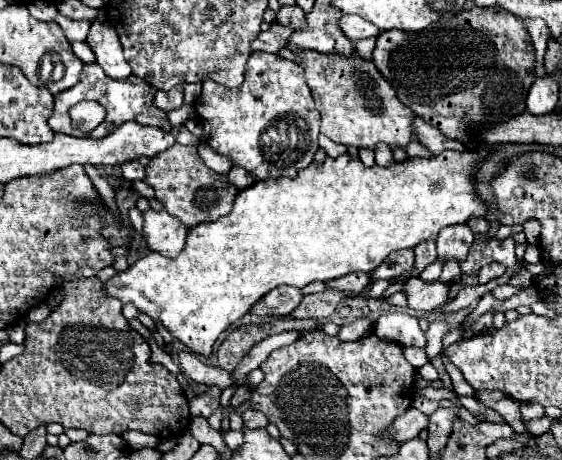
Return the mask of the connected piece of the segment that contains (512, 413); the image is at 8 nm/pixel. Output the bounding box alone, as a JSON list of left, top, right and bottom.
[491,398,533,438]

